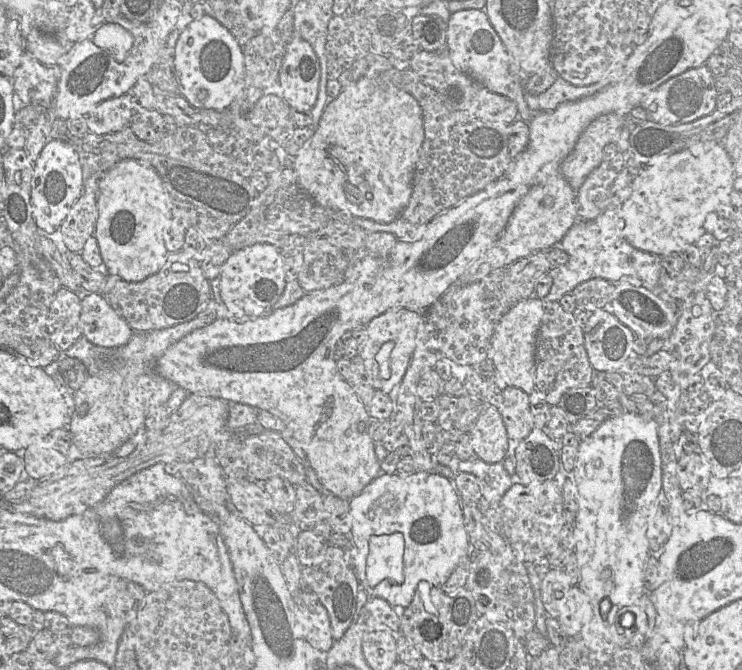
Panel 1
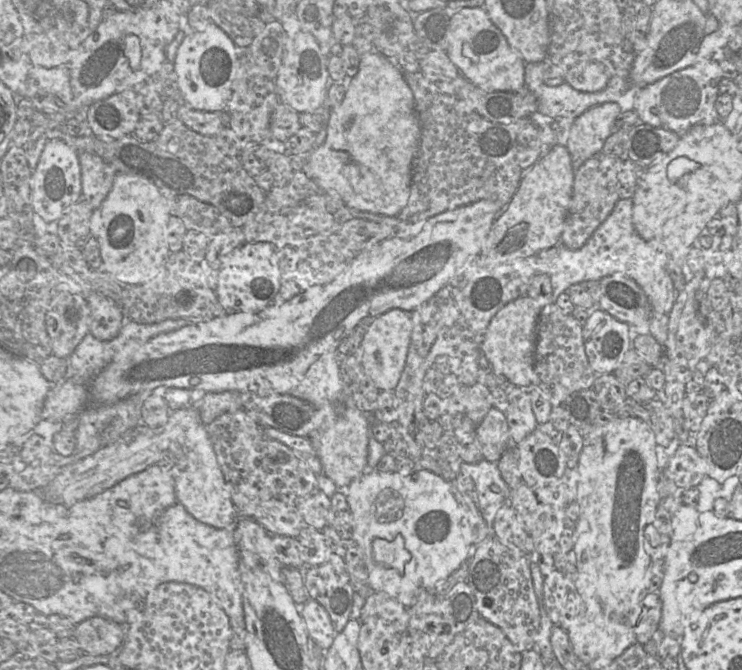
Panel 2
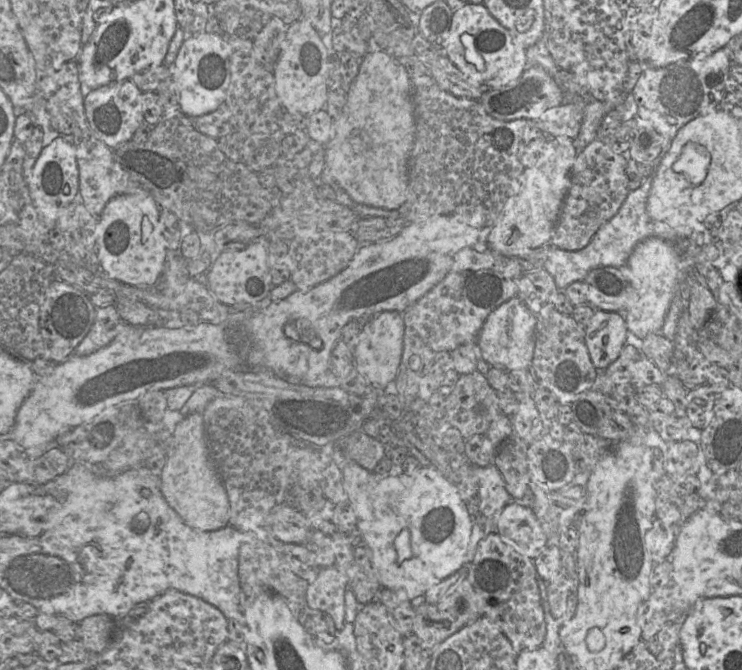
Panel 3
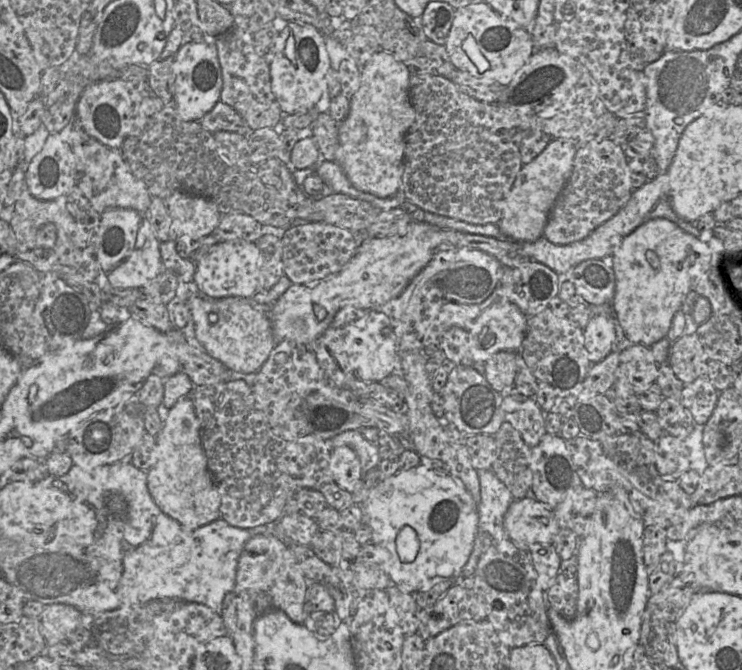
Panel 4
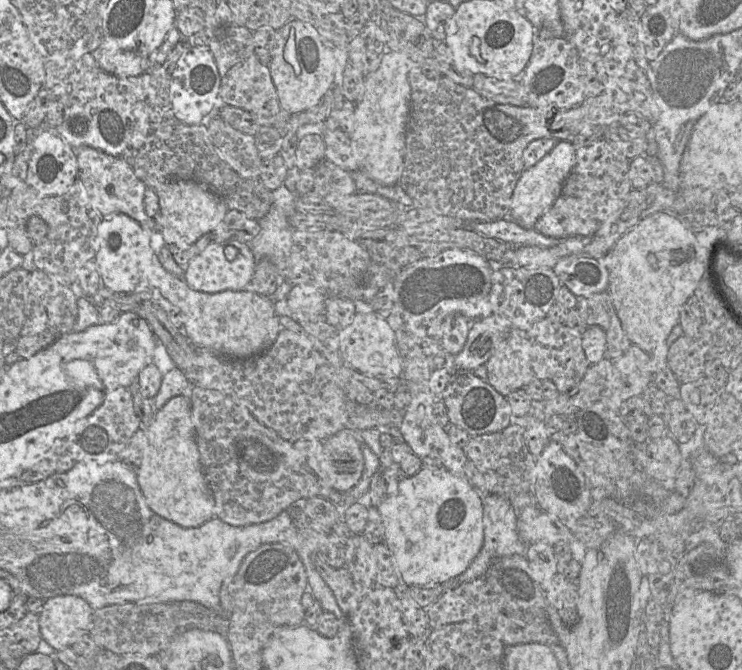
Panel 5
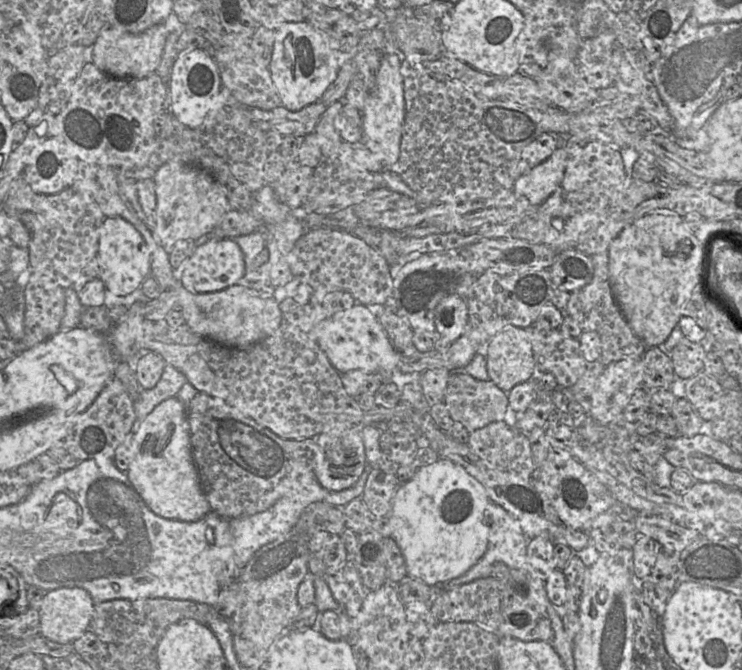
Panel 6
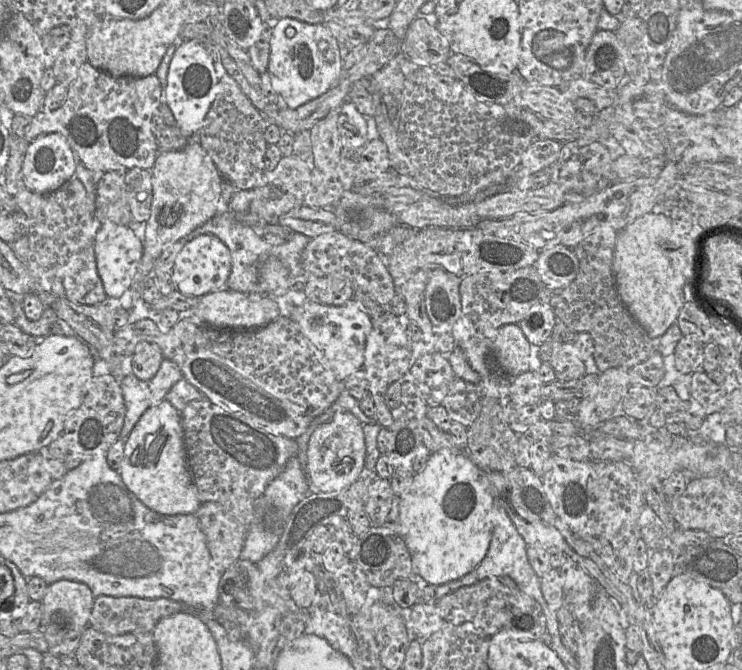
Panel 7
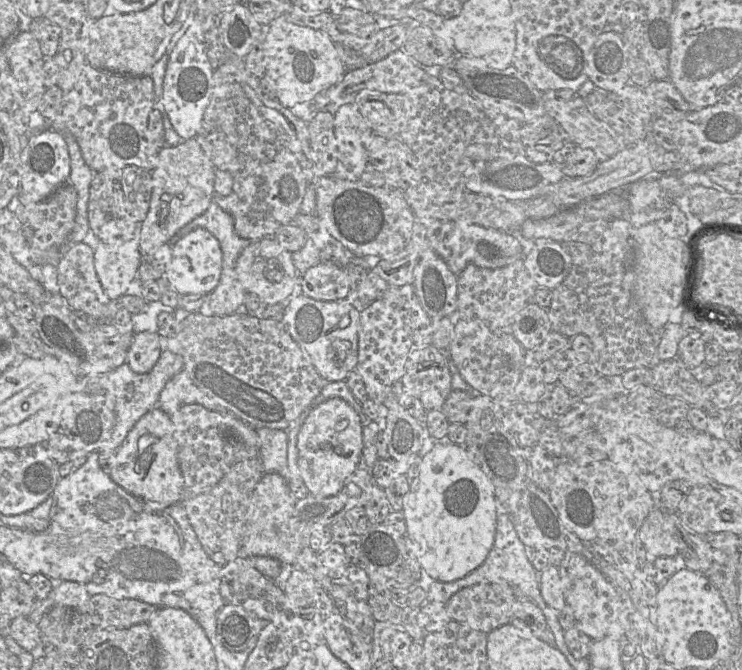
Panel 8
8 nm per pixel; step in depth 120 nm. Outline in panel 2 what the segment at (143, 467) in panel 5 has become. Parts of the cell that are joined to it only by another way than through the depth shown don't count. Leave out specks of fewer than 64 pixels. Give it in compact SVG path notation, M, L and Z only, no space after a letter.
M192 424L186 431L185 467L176 468L175 494L178 501L198 521L214 528L233 528L239 514L231 499L231 492L217 462L207 426Z

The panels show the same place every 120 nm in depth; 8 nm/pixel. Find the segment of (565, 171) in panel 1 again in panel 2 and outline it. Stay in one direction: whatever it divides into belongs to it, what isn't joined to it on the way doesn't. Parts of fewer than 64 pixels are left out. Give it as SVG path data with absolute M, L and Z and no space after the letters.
M610 101L593 106L574 118L566 142L574 170L602 150L620 112L619 105Z

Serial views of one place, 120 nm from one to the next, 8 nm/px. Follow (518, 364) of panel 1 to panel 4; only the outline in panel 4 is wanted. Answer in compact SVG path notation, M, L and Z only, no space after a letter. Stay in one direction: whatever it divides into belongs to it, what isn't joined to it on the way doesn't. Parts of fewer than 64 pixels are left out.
M497 300L485 309L467 330L469 341L469 358L474 362L485 363L501 351L519 353L527 330L528 318L513 303Z

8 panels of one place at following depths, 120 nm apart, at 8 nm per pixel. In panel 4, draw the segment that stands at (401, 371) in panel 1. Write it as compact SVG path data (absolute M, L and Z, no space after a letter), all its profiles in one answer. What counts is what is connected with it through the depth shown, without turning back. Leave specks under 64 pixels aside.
M367 310L361 318L344 329L344 345L351 370L363 382L381 382L392 374L401 374L396 335L386 313Z

